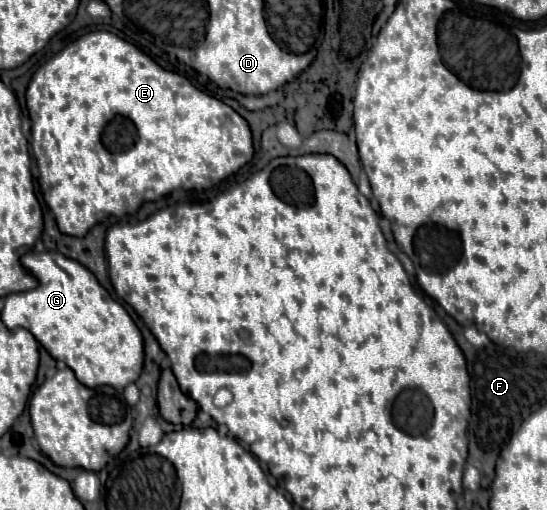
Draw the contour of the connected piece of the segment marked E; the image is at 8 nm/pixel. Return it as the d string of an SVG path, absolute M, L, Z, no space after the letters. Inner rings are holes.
M97 30L97 32L85 34L83 38L75 40L65 50L55 54L45 66L41 66L35 72L33 80L29 82L27 108L29 108L31 122L33 122L33 126L31 126L31 136L33 136L31 150L35 154L35 158L37 158L37 166L39 166L39 174L41 174L39 182L41 182L41 188L43 188L45 202L53 210L59 230L63 234L71 234L71 236L85 236L87 230L91 228L91 224L95 222L95 218L93 218L95 212L105 212L105 214L113 214L113 216L135 214L137 208L143 202L159 200L161 196L169 194L175 188L207 190L207 188L219 184L221 180L225 180L227 176L235 174L255 154L255 150L253 150L253 134L251 134L251 128L249 128L249 124L247 124L247 120L243 116L239 116L231 106L223 104L221 100L205 94L199 88L195 88L185 76L161 68L153 58L149 58L137 46L133 46L131 42L127 42L127 40L115 36L113 32L107 32L107 30Z

